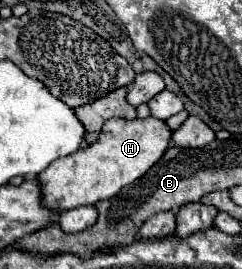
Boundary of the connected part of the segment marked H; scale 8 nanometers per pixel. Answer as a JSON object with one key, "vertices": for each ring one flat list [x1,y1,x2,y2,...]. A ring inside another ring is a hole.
{"vertices":[[111,118,103,124,95,144,79,148,79,152,67,158,59,158,43,174,39,174,39,180,43,182,43,204,61,212,79,206,93,206,101,200,113,198,123,186,147,174,147,170,151,170,151,166,163,158,169,142,171,128,159,118]]}

